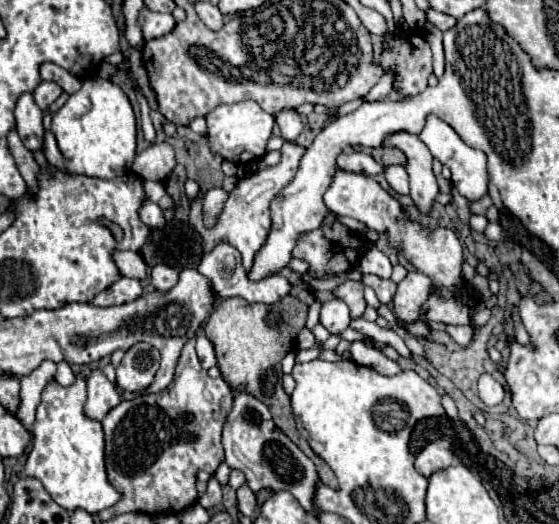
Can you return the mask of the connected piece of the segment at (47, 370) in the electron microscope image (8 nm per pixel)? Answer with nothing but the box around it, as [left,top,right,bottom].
[16,360,56,432]

